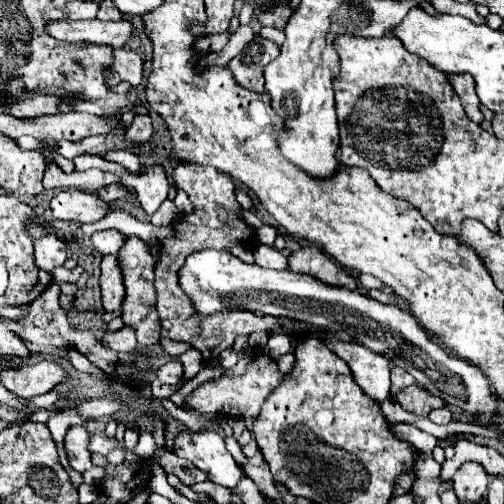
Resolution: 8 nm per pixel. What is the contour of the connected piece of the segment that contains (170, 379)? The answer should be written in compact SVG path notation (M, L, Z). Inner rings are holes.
M178 361L174 363L166 363L160 371L158 371L160 379L166 381L166 383L178 383L180 381L180 375L182 375L182 365Z

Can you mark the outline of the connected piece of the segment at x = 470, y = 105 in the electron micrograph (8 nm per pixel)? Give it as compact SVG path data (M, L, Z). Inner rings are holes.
M448 73L446 77L448 77L452 89L456 91L456 95L460 97L466 115L474 123L482 123L484 115L478 109L480 101L478 101L478 95L476 95L476 89L474 89L474 79L470 77L470 73Z

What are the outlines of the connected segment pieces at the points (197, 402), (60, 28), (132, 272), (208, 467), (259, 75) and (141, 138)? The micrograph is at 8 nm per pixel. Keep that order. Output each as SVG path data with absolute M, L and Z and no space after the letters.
M254 349L254 359L248 363L246 371L242 375L220 375L214 379L204 381L200 387L196 387L184 401L184 405L192 411L198 411L202 415L224 415L224 417L236 417L236 419L256 419L260 413L260 407L264 399L280 385L284 375L278 371L272 357L260 353Z
M98 19L90 21L50 21L46 25L46 33L58 41L68 43L94 43L94 45L112 45L122 47L132 35L132 23L128 19L104 23Z
M128 237L124 249L120 249L118 257L120 257L120 267L122 267L122 275L124 275L124 285L126 285L122 321L126 327L132 327L136 331L136 339L140 345L150 347L160 341L160 317L156 311L158 293L154 287L154 257L148 253L148 247L140 237Z
M216 431L180 433L174 443L174 453L178 457L190 459L200 471L208 475L212 483L218 483L232 491L244 477L242 469L226 449L224 439Z
M254 37L254 41L250 41L228 67L244 89L264 93L264 67L278 57L278 51L280 47L274 41Z
M136 115L136 123L132 123L132 129L126 131L124 140L132 142L147 142L152 135L152 121L148 115Z

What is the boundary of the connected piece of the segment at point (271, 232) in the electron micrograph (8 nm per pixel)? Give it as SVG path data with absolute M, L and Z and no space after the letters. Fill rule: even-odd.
M262 225L262 227L256 231L256 235L258 235L258 241L260 241L260 243L272 245L274 239L276 239L276 229L270 227L270 225Z

